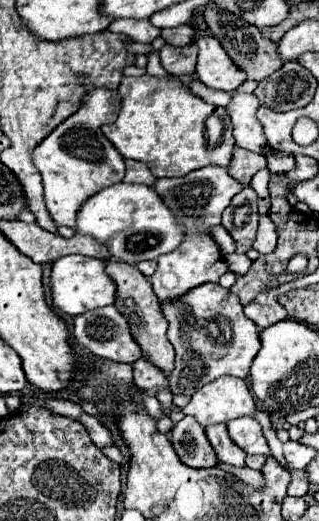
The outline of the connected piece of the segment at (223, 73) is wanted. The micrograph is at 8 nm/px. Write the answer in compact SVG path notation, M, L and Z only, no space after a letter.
M203 35L195 43L199 47L195 73L203 85L221 91L233 91L247 79L247 75L233 65L233 61L225 53L225 49L217 43L215 37Z

